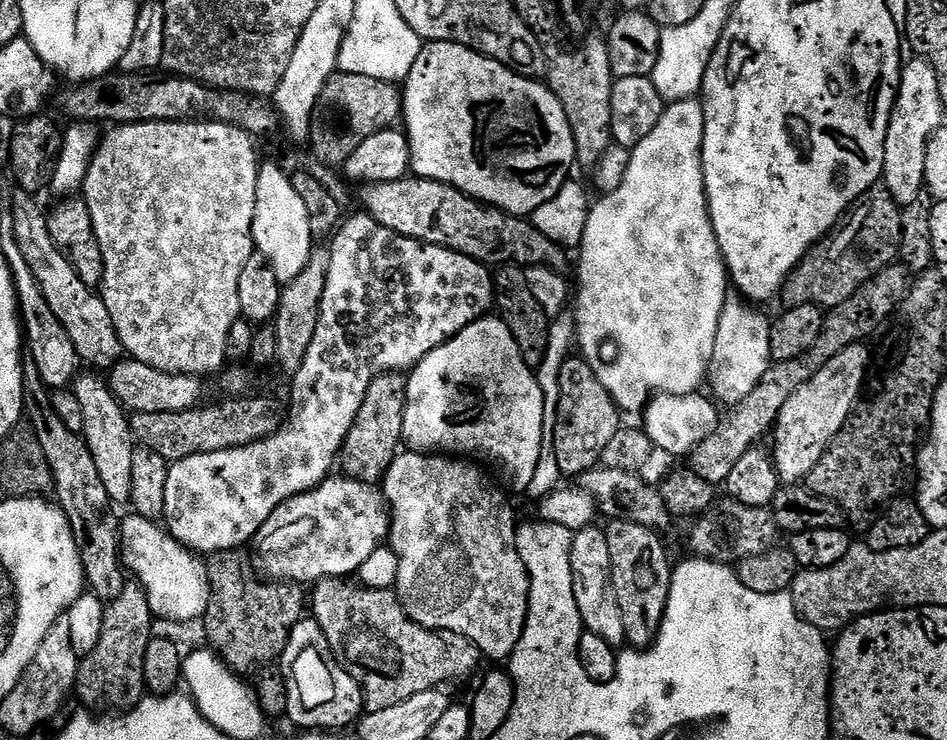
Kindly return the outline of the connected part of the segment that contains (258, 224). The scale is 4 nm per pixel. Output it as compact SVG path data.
M295 183L284 184L284 188L280 188L280 184L276 184L276 188L264 188L264 192L260 192L260 216L254 216L252 226L255 251L267 260L281 285L302 273L306 266L304 256L310 258L313 249L308 245L309 220L304 220L304 212L300 212L300 204L296 204L297 193Z

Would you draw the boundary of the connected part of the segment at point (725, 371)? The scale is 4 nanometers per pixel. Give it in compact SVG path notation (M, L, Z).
M729 288L718 313L717 332L712 332L712 352L708 352L708 360L704 360L704 372L700 372L700 380L696 380L698 389L705 390L720 404L736 400L738 396L748 398L748 388L754 386L760 372L773 361L768 353L767 335L763 327L760 328L755 312L749 311L745 305L747 303L740 293Z

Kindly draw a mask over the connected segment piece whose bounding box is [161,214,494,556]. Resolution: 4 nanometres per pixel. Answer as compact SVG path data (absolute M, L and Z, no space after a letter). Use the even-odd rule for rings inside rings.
M359 215L350 217L348 221L345 219L335 229L336 237L330 240L330 275L326 278L325 292L319 300L314 334L301 370L290 380L298 398L297 408L295 406L291 409L286 423L272 436L253 444L194 454L192 457L182 458L181 461L169 463L161 519L167 532L177 542L198 555L237 551L241 549L240 546L248 542L250 544L256 537L260 523L272 514L279 502L316 488L333 471L334 455L342 447L372 380L384 374L398 373L398 366L392 364L412 364L412 360L416 360L416 356L420 356L424 348L433 351L432 344L436 344L440 336L448 337L448 332L457 336L459 333L456 328L462 330L493 311L493 273L485 265L452 249L420 244L418 241L393 235L387 229L381 228L372 216ZM340 276L344 276L344 300L340 300ZM352 276L356 276L356 292L348 296L348 284L352 284ZM333 289L336 289L336 304L346 304L346 310L334 310L334 294L331 294ZM360 300L388 300L392 308L384 308L380 316L392 316L392 320L384 320L384 324L392 324L392 328L384 328L384 336L372 336L372 340L376 342L374 346L368 346L368 352L374 354L370 354L368 358L348 362L336 360L336 354L356 348L358 332L364 328L364 324L370 324L358 322L360 316L356 312L356 306L360 304ZM380 352L384 352L384 362L380 360L380 356L376 356Z

